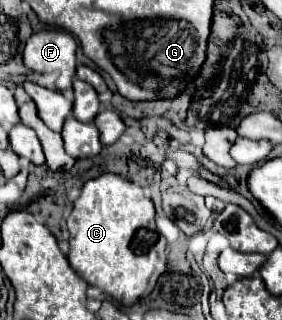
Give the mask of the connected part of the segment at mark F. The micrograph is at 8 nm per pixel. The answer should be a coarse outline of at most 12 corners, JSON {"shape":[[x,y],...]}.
{"shape":[[64,30],[28,38],[24,64],[56,74],[60,90],[76,76],[76,40]]}

